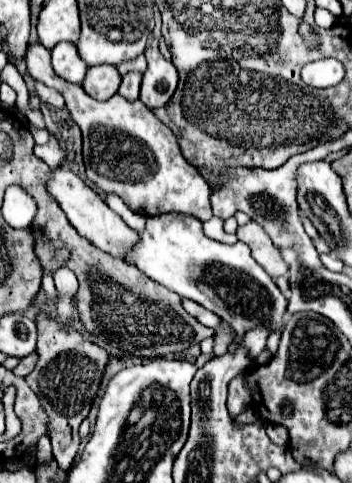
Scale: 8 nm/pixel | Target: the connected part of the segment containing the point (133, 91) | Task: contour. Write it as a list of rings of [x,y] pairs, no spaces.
[[[127,73],[123,77],[123,83],[119,87],[119,95],[127,97],[129,101],[139,99],[139,87],[141,87],[141,75],[139,73]]]

